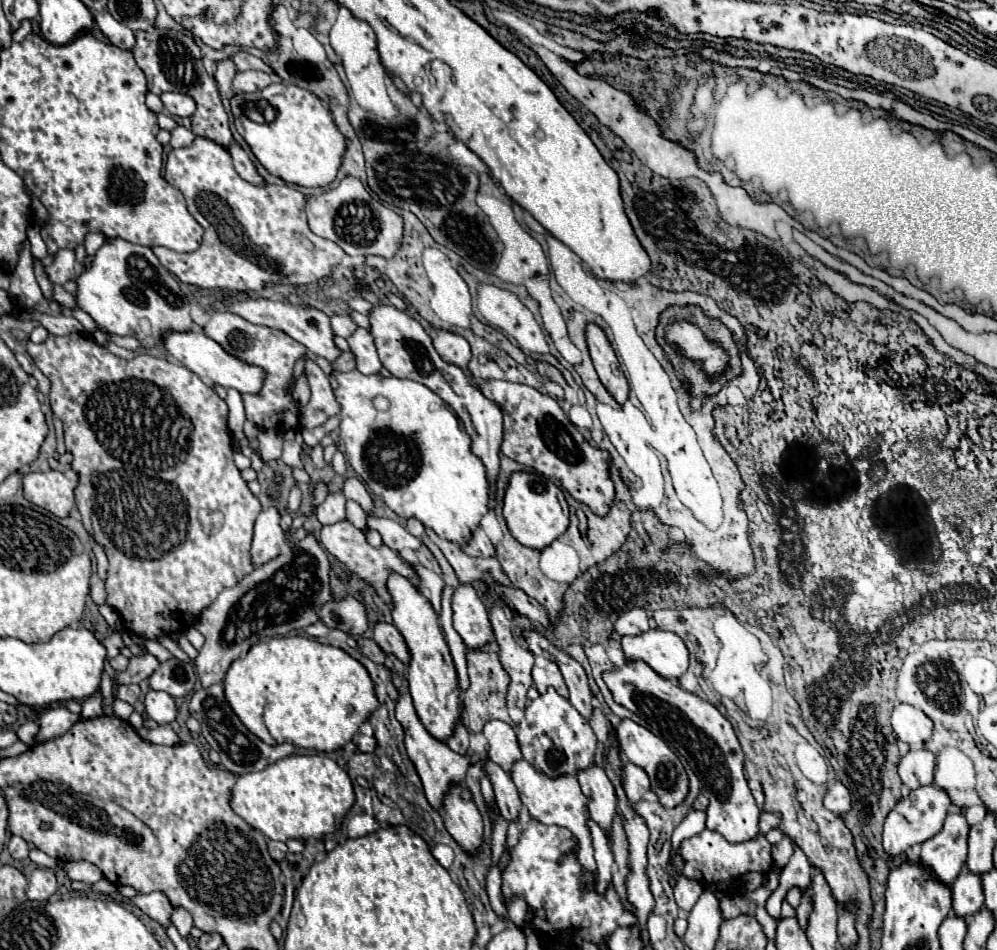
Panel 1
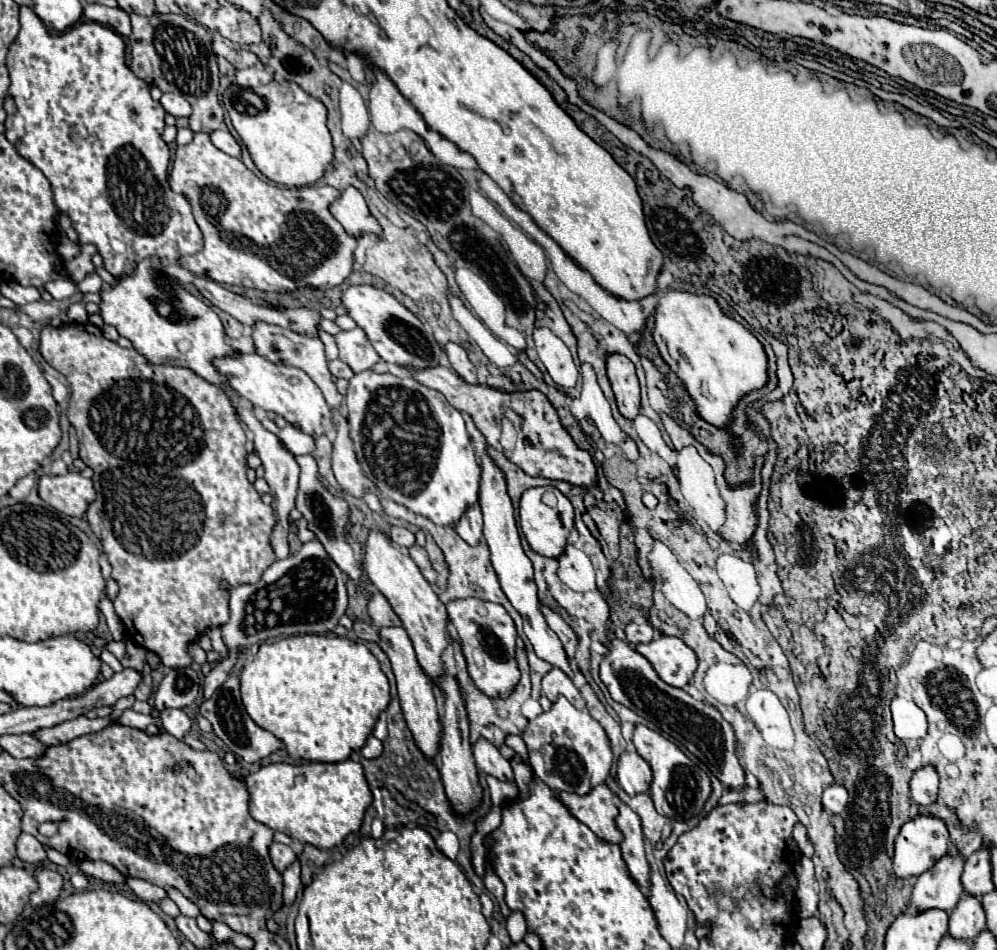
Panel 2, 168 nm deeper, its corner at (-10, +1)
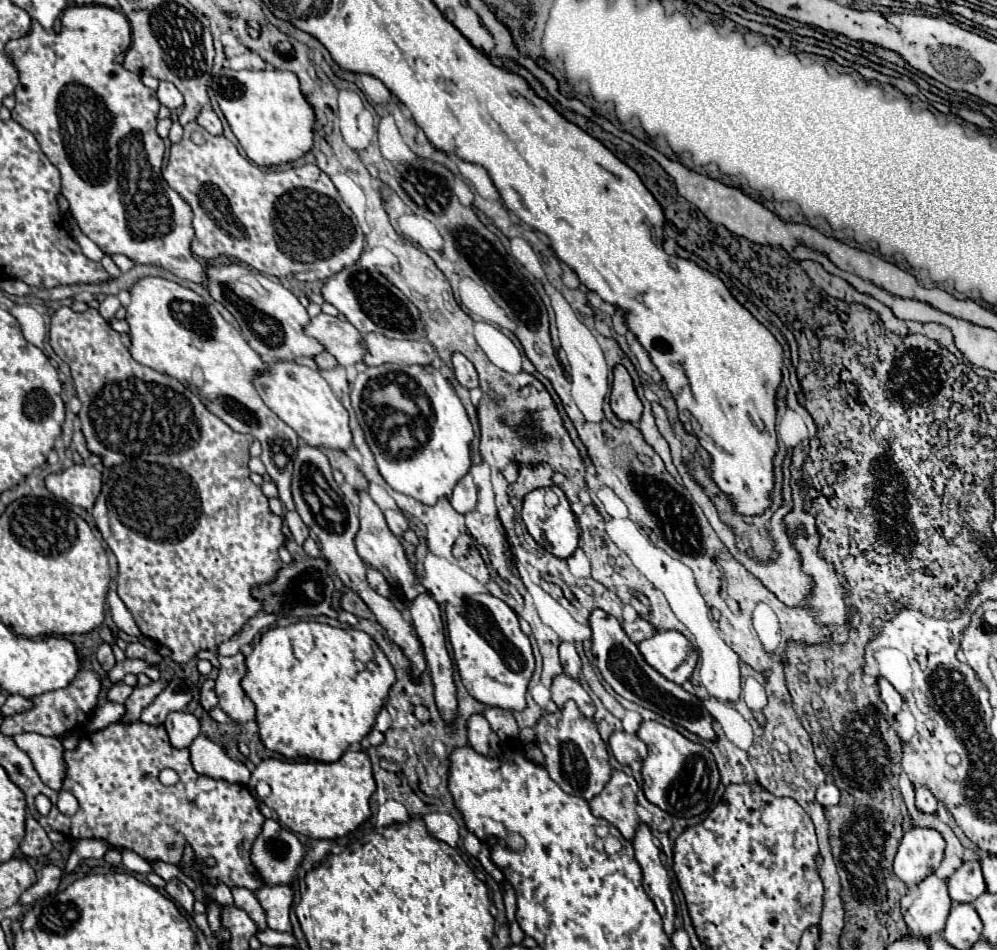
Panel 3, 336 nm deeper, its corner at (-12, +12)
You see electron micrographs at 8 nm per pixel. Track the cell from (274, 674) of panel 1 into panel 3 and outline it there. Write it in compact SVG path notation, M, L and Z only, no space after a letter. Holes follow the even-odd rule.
M298 621L264 631L260 643L254 645L254 651L246 657L246 665L248 673L242 679L242 687L256 705L260 741L274 753L302 761L332 763L338 761L350 745L360 743L372 731L384 699L396 681L394 667L372 637L352 627L342 629L318 621Z

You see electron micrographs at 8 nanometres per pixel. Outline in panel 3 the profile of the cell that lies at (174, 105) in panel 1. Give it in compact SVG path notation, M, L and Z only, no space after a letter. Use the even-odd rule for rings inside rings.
M160 81L158 89L156 89L156 97L158 97L160 105L164 105L168 109L178 109L178 107L184 105L184 99L180 97L180 91L168 81Z

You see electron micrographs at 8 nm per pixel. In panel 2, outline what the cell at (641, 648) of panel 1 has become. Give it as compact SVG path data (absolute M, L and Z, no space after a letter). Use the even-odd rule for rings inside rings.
M658 634L648 644L634 646L658 672L658 676L676 688L684 688L696 672L696 652L678 636Z

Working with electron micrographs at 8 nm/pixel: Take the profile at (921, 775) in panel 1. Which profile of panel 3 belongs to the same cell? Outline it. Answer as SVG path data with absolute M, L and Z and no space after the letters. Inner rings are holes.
M926 787L916 789L916 809L918 811L932 815L932 813L936 813L936 805L938 805L936 797Z

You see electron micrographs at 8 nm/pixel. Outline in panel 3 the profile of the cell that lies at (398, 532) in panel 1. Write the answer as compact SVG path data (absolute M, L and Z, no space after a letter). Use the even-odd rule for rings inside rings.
M390 509L390 511L384 511L384 517L386 517L386 521L388 521L390 531L392 531L396 537L402 537L402 533L408 529L408 519L404 517L404 513L398 511L398 509Z

